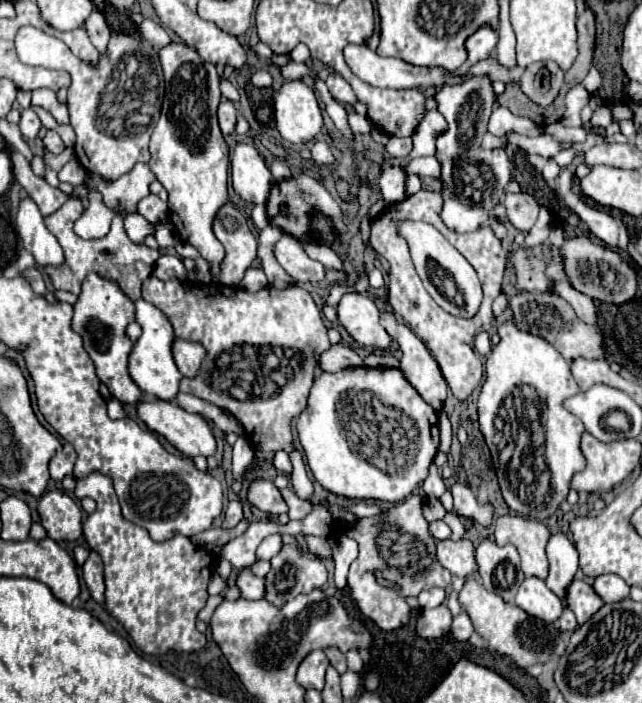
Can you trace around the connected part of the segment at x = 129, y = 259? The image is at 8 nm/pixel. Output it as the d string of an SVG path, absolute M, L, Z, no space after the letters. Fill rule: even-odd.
M69 197L55 213L45 217L47 229L57 237L57 241L63 247L63 253L65 253L65 261L61 263L61 267L51 267L51 265L43 267L43 271L51 277L55 289L65 289L65 291L71 291L71 293L77 295L85 275L95 271L105 279L117 281L119 287L125 291L125 295L129 299L133 299L133 301L139 299L141 297L141 283L151 275L153 265L159 257L159 251L149 249L147 245L133 243L129 239L127 231L123 229L123 219L119 215L113 217L113 223L111 223L111 229L109 229L107 237L97 239L97 241L85 241L85 239L81 239L73 233L73 223L79 217L81 217L81 201L77 197Z

